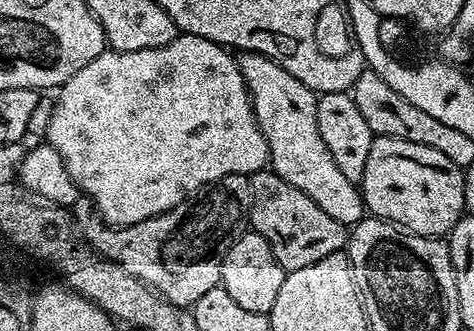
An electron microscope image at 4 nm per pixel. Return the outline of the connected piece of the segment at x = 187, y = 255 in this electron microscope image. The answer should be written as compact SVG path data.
M229 175L215 183L204 185L180 205L156 217L148 217L148 221L140 221L127 227L114 227L111 223L105 223L101 213L95 209L93 201L85 197L79 197L74 202L72 214L73 226L96 254L120 265L141 283L147 283L153 291L163 295L172 305L193 308L194 303L200 301L204 293L208 293L208 289L221 284L224 257L230 246L242 236L243 231L247 230L250 222L250 181L245 175Z

